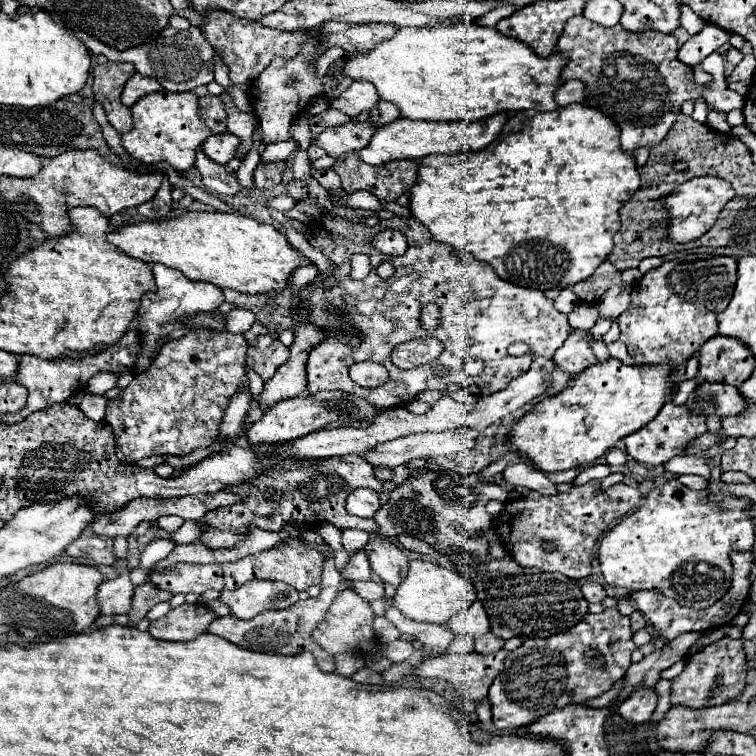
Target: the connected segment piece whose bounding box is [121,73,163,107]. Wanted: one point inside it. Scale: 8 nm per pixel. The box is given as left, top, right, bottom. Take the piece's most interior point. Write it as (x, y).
(138, 86)

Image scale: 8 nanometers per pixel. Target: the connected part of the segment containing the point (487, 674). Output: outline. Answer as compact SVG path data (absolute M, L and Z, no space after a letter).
M499 649L495 655L479 655L479 653L467 653L467 655L455 655L455 653L441 653L441 655L429 655L419 665L413 667L413 675L417 677L437 677L453 683L453 687L463 695L469 697L473 703L487 697L489 685L503 669L503 661L509 655L509 651Z

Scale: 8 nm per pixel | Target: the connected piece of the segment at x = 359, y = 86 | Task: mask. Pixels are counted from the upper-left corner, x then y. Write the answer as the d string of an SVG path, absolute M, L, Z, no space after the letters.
M351 83L347 91L343 91L339 97L331 101L331 109L337 109L349 117L359 117L361 113L371 113L377 109L377 93L369 83Z

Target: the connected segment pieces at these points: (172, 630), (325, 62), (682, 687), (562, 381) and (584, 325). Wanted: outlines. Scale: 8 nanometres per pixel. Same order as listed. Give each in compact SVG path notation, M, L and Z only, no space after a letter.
M183 603L181 607L171 609L165 617L151 621L149 635L161 641L191 641L205 633L215 617L217 615L207 605Z
M332 47L327 50L316 63L316 76L323 76L327 72L327 68L343 57L344 51L340 47Z
M723 637L701 651L687 657L687 665L681 675L673 679L671 703L685 707L709 707L711 703L727 703L727 699L737 699L745 689L745 651L741 639Z
M553 369L551 371L551 383L547 385L547 393L549 395L555 395L555 393L561 393L565 387L567 387L567 381L571 379L569 373L561 373L559 369Z
M581 303L575 307L573 313L569 313L569 323L571 327L575 329L583 329L583 331L589 331L597 321L597 313L595 313L595 305L587 305L587 303Z

